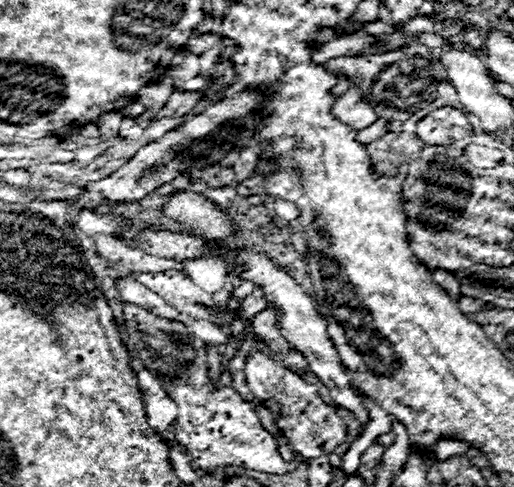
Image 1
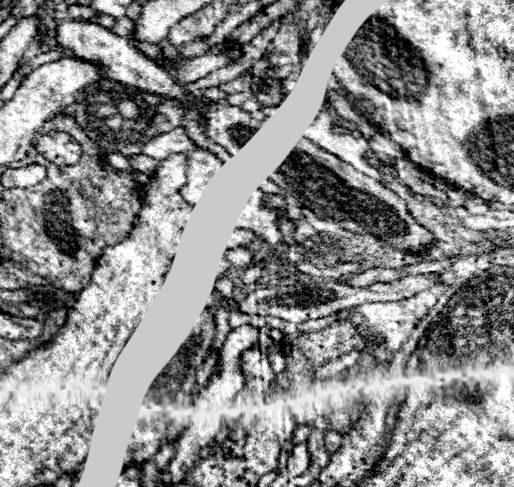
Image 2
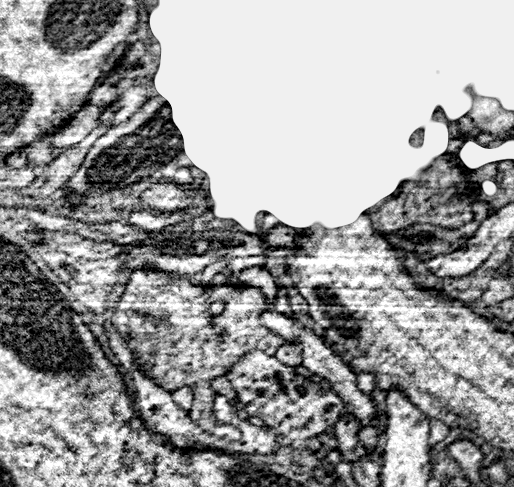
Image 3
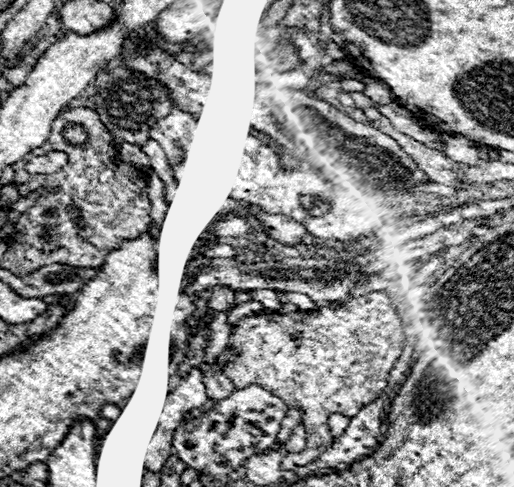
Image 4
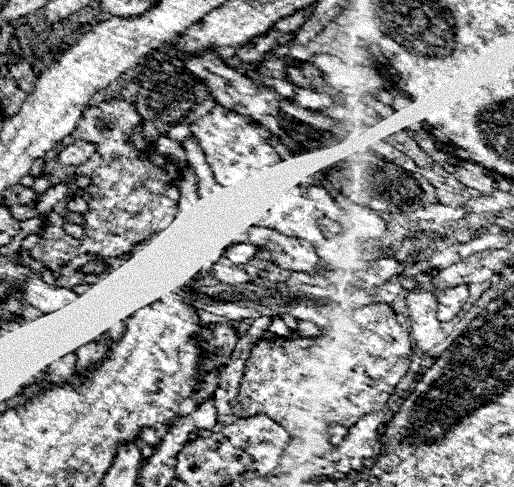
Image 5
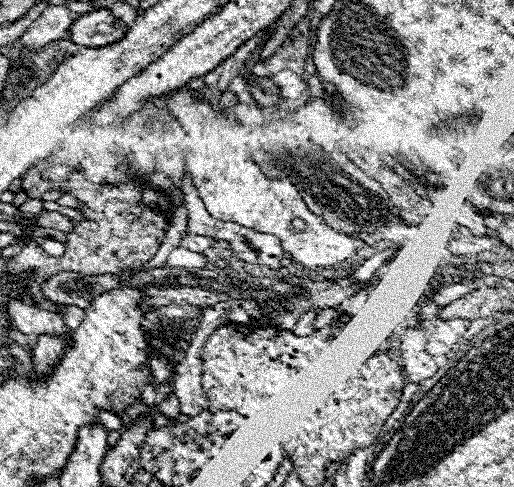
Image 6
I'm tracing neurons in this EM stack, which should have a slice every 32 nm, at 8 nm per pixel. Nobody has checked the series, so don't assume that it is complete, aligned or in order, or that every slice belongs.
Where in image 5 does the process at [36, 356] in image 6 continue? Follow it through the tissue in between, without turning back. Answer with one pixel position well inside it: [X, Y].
[93, 354]

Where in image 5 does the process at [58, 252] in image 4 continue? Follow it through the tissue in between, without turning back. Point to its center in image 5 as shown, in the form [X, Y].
[131, 195]

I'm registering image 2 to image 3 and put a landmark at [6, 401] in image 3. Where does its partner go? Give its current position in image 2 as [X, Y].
[512, 433]

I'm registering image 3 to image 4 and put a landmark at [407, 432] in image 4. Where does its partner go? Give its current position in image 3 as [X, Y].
[115, 413]

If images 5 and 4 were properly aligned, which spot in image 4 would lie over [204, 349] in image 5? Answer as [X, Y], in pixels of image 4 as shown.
[181, 322]

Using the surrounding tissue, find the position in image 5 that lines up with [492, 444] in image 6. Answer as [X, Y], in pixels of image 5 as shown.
[504, 415]

